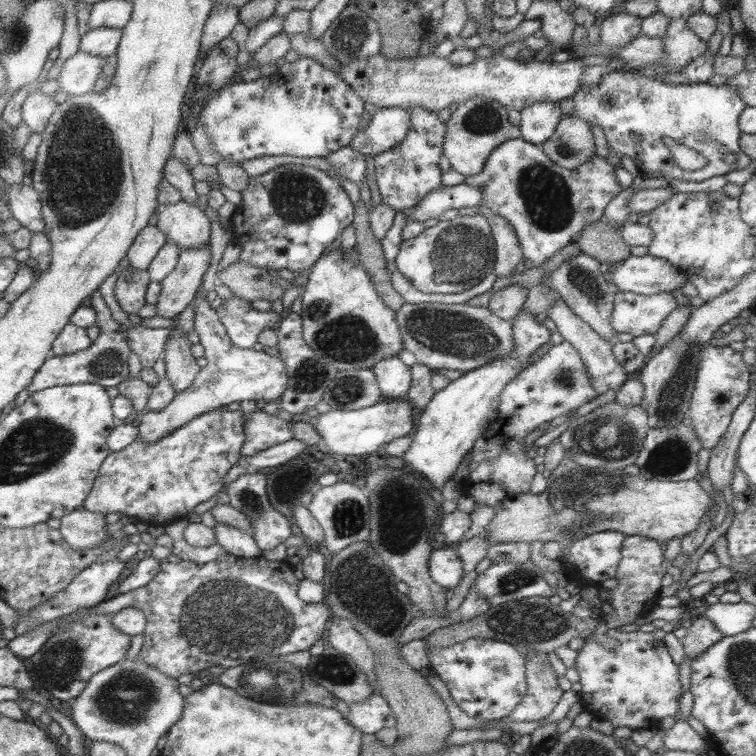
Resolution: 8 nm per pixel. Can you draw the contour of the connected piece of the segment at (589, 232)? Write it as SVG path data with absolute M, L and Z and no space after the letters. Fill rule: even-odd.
M604 220L583 226L581 234L574 240L581 253L598 260L603 266L619 263L629 253L629 246L621 238L619 231L613 229Z

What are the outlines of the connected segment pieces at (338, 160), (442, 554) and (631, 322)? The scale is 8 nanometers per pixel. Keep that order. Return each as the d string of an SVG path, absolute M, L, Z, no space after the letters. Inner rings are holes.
M343 146L339 150L331 152L329 157L324 158L332 166L332 170L342 178L351 180L359 186L364 181L365 158L351 146Z
M449 547L433 548L429 560L431 580L444 589L455 588L463 578L463 563Z
M616 290L609 324L615 333L627 332L633 338L654 335L676 306L675 298L668 292L643 296Z

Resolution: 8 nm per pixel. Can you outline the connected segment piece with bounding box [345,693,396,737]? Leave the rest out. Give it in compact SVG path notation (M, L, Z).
M378 693L359 704L348 705L348 709L347 721L369 737L382 728L396 726L394 714Z

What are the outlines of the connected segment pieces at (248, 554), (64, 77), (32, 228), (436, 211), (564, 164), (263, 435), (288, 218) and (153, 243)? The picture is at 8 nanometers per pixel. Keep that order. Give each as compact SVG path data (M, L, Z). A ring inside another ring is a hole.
M216 522L214 525L214 535L216 542L229 555L243 558L261 557L261 552L249 532L243 532L238 528L223 524L222 522Z
M78 50L65 60L55 80L57 92L69 97L91 94L106 60Z
M3 183L7 197L6 205L13 218L31 233L43 233L41 203L36 190L23 183Z
M465 182L457 186L440 186L426 194L413 212L405 216L405 222L425 222L428 219L438 218L443 212L459 208L473 208L482 204L483 193L477 187Z
M573 113L559 120L551 137L540 148L553 164L567 170L583 165L596 155L589 124Z
M254 409L244 414L244 443L241 447L242 456L253 456L270 446L281 444L292 436L292 426L277 414L267 415Z
M283 164L261 175L250 176L247 188L242 190L240 195L241 202L237 206L237 212L229 218L231 241L241 247L237 261L259 268L276 271L287 268L291 272L311 268L322 255L321 252L352 224L354 218L354 207L342 187L338 185L338 181L329 173L309 166Z
M156 226L143 228L126 250L129 267L145 270L166 240L163 232Z

